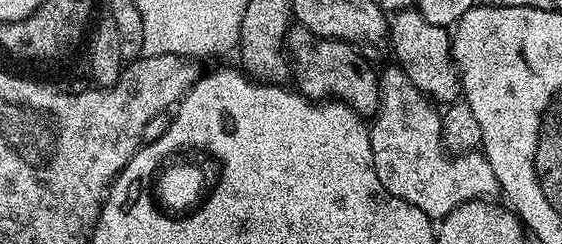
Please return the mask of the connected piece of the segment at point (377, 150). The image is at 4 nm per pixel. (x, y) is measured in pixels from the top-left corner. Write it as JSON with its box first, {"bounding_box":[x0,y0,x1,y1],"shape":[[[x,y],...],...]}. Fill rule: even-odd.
{"bounding_box":[369,64,499,220],"shape":[[[397,64],[381,71],[380,85],[382,95],[375,122],[369,123],[370,143],[376,176],[388,194],[420,208],[432,220],[441,220],[462,202],[490,200],[495,197],[493,194],[499,193],[496,172],[492,172],[492,164],[488,164],[485,154],[458,152],[451,156],[448,153],[442,144],[439,107],[415,88]]]}

